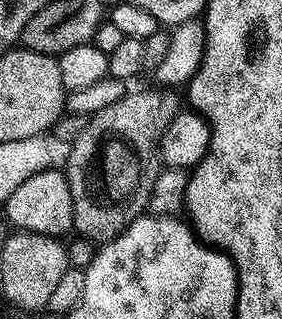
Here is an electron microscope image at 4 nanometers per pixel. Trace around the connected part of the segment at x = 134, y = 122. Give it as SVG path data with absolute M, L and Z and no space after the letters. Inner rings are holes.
M153 89L127 93L116 105L100 109L100 113L89 116L86 127L69 144L70 156L64 170L68 189L72 189L72 209L74 210L74 231L79 240L90 245L112 242L117 235L124 233L132 221L136 221L150 206L152 185L163 169L162 138L168 125L178 115L180 104L173 90Z

